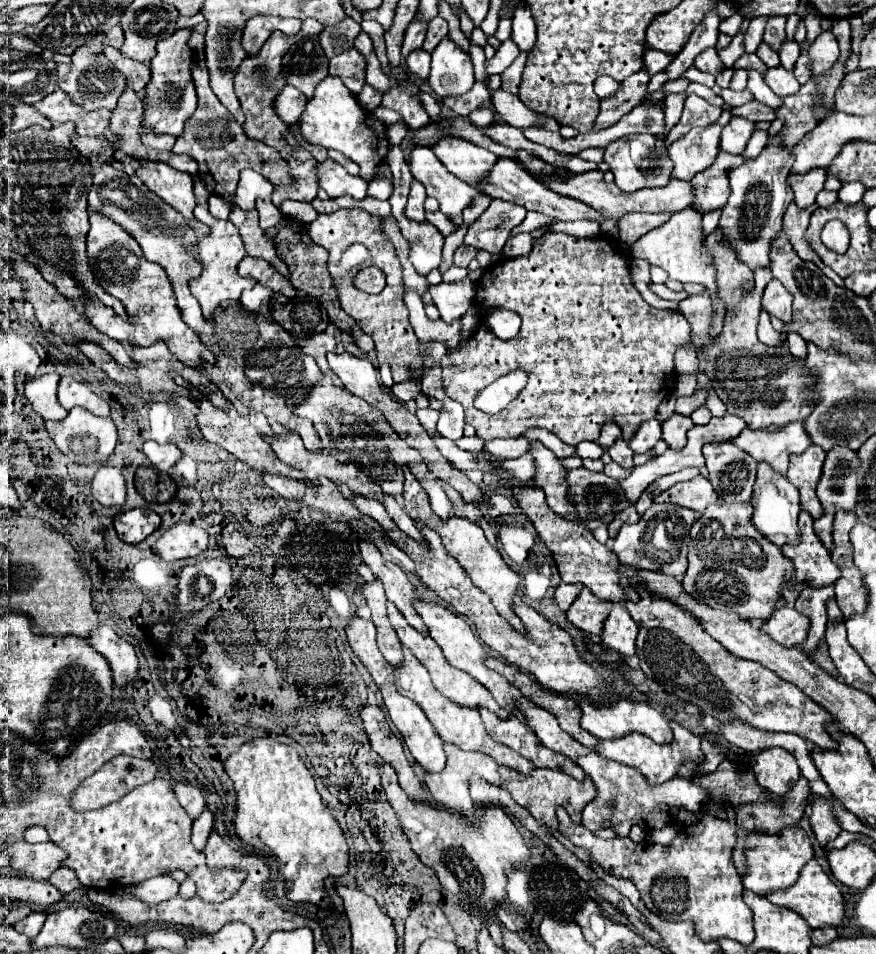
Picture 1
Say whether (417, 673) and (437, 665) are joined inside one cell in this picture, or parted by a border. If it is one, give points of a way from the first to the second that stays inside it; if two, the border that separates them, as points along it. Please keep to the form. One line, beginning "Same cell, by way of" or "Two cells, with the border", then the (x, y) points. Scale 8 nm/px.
Two cells, with the border (404, 647), (407, 647), (415, 655), (415, 658), (427, 668), (434, 687), (453, 702)

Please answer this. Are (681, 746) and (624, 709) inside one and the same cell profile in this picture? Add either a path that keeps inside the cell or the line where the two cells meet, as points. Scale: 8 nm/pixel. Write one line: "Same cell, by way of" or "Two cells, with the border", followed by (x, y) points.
Two cells, with the border (600, 741), (618, 740), (620, 737), (638, 732), (648, 736), (653, 742), (670, 744), (674, 740), (670, 720)

